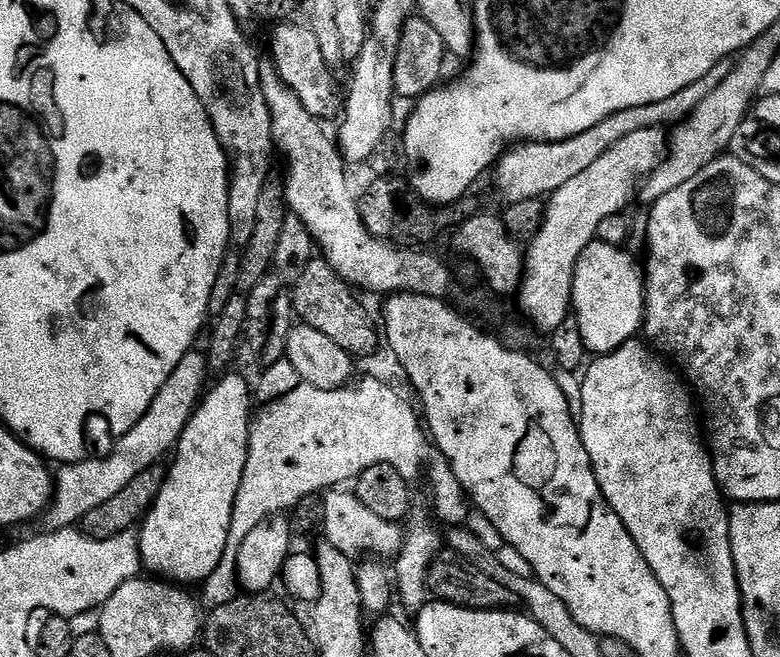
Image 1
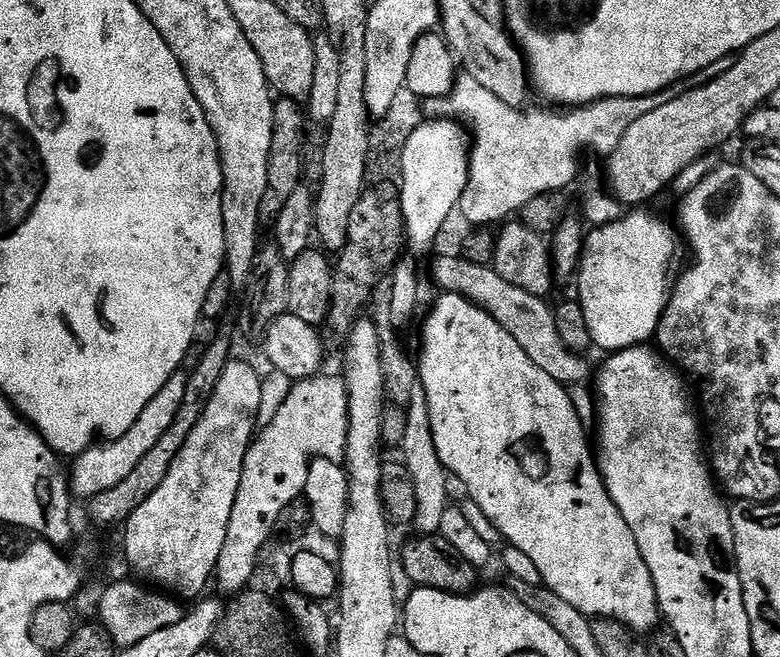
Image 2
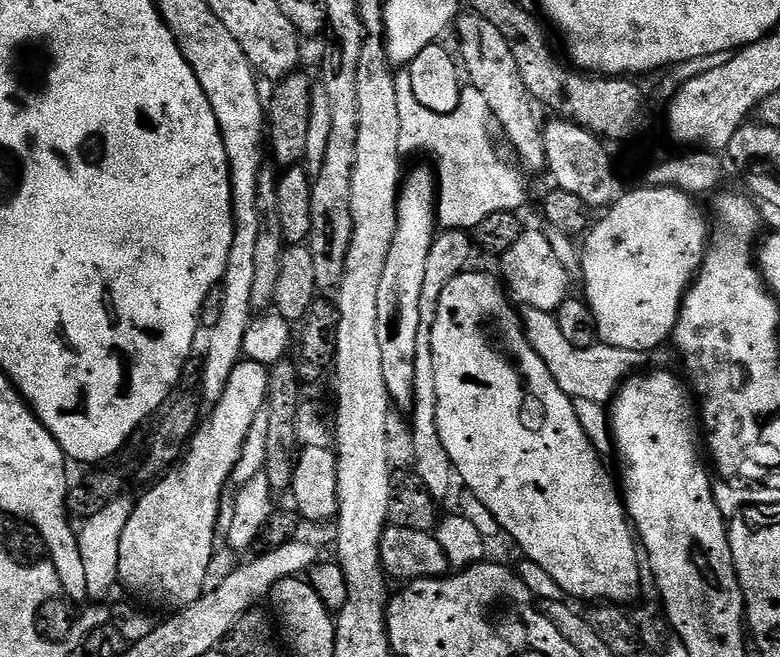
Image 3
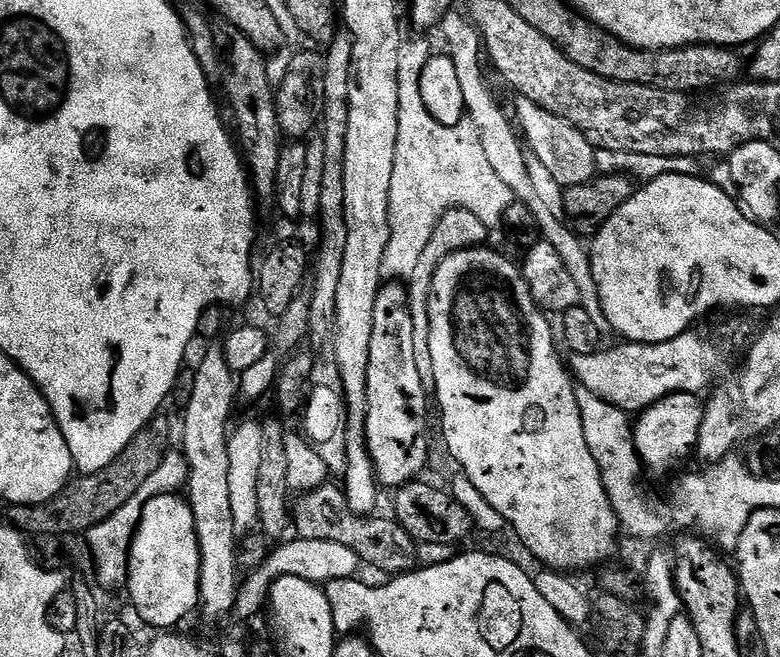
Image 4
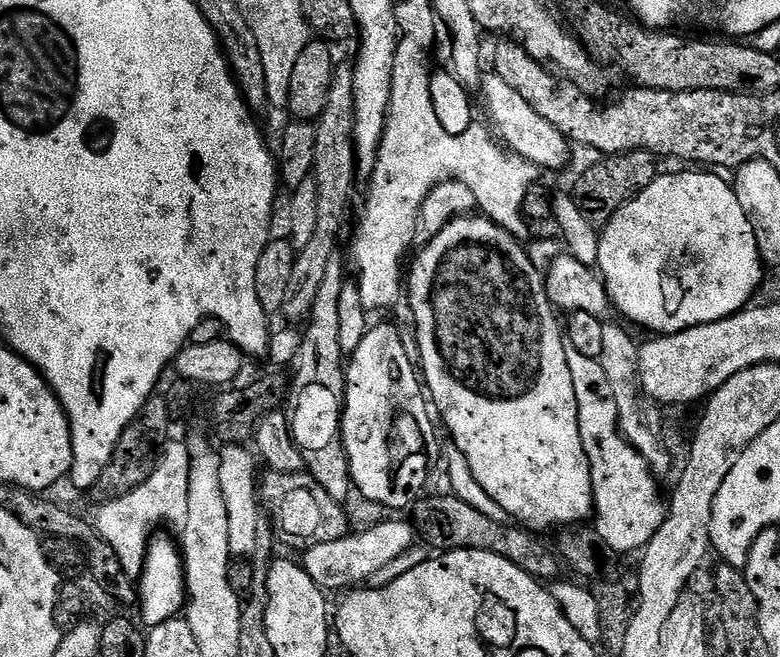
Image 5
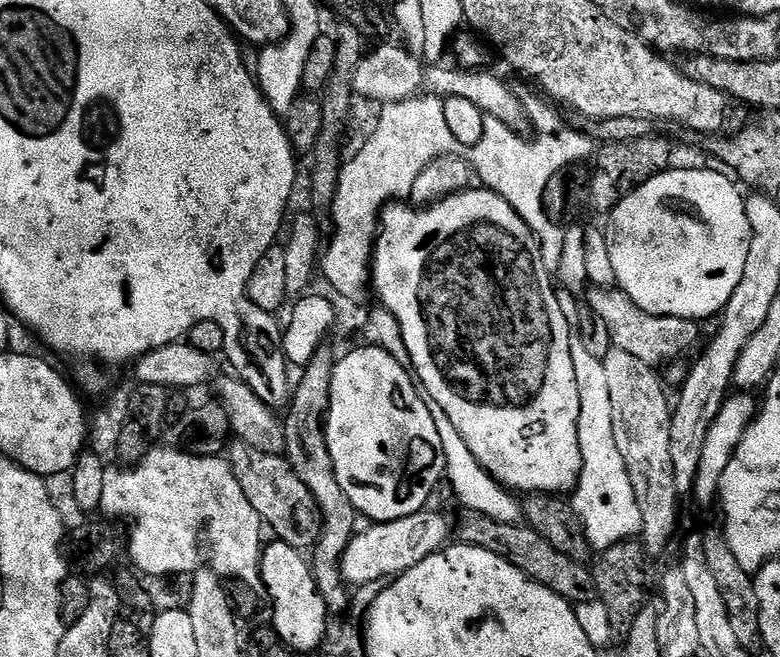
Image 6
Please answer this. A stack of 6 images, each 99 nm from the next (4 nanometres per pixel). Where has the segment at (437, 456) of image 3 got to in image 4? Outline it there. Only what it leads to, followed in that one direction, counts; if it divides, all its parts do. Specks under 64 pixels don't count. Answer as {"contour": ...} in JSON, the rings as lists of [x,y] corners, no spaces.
{"contour":[[[454,208],[451,212],[442,214],[438,226],[434,226],[434,234],[430,234],[430,242],[426,242],[426,250],[417,258],[411,269],[412,284],[410,283],[410,303],[414,318],[414,362],[418,362],[418,374],[422,378],[422,386],[430,394],[435,393],[434,361],[430,356],[430,294],[432,293],[432,279],[450,254],[463,248],[479,248],[489,243],[490,229],[478,218],[478,214],[470,214],[465,208]]]}

